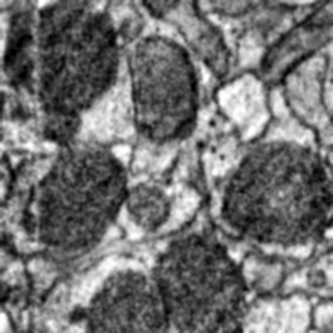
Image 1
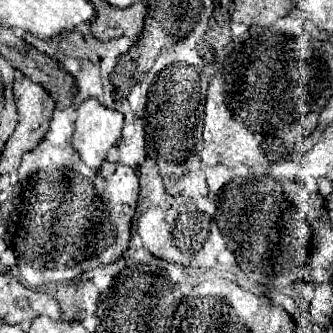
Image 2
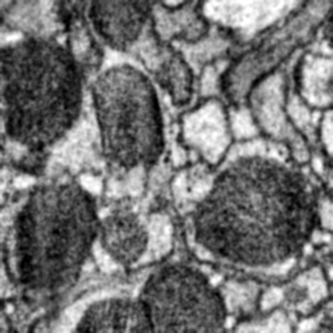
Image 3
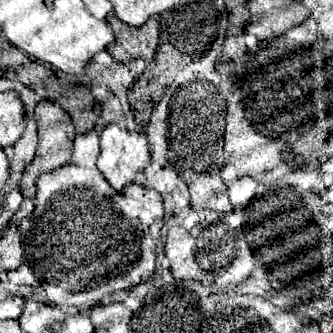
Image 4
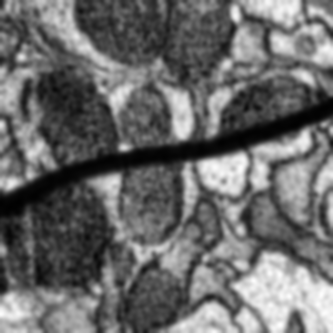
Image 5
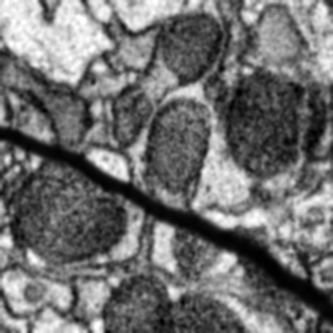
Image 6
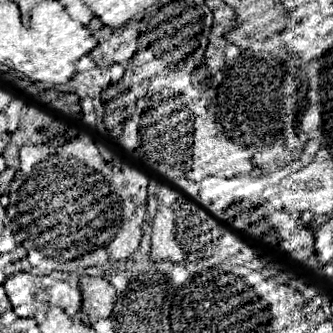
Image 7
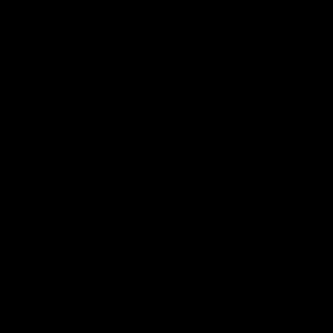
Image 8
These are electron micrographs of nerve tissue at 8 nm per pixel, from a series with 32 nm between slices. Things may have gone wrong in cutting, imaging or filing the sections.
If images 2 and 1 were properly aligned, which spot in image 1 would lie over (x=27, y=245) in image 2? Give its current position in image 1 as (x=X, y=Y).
(x=310, y=221)

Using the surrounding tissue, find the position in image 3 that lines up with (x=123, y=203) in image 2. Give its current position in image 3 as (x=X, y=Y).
(x=188, y=202)

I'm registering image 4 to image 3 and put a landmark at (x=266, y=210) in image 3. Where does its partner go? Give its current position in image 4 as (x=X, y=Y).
(x=71, y=239)

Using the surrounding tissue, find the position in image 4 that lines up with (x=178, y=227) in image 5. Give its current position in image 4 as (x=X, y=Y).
(x=170, y=97)

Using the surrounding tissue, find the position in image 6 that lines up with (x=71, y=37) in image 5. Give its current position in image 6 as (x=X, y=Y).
(x=262, y=327)

